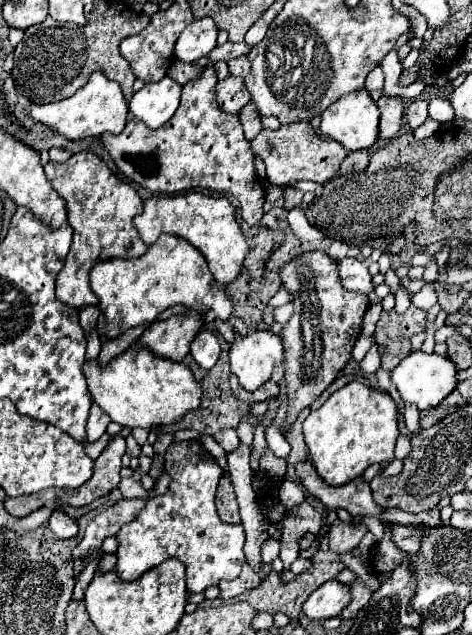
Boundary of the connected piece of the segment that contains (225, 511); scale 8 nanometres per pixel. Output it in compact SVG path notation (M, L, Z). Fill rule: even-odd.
M223 474L221 480L219 480L215 504L217 504L219 518L223 522L229 522L229 524L237 524L239 522L239 506L237 506L235 492L233 492L233 486L231 486L231 480L229 480L227 474Z

